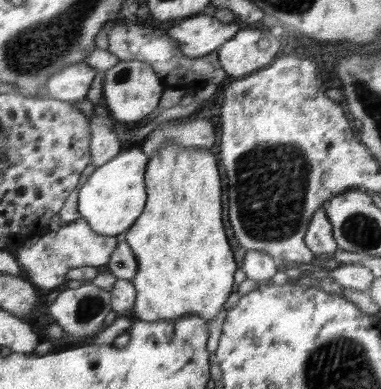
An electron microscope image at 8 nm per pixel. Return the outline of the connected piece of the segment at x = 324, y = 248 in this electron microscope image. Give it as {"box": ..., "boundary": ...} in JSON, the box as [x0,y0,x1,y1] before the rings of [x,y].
{"box":[305,205,339,257],"boundary":[[[323,205],[313,215],[313,221],[311,221],[311,225],[309,226],[310,235],[305,235],[305,242],[310,243],[310,247],[314,247],[314,255],[326,257],[339,250],[332,228],[326,212],[326,205]]]}

